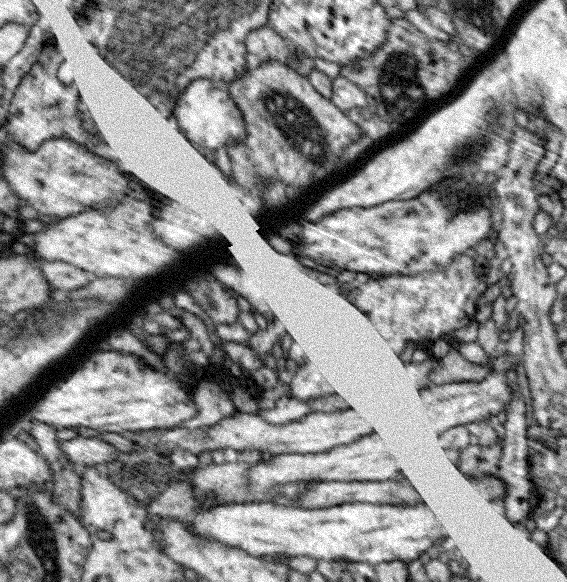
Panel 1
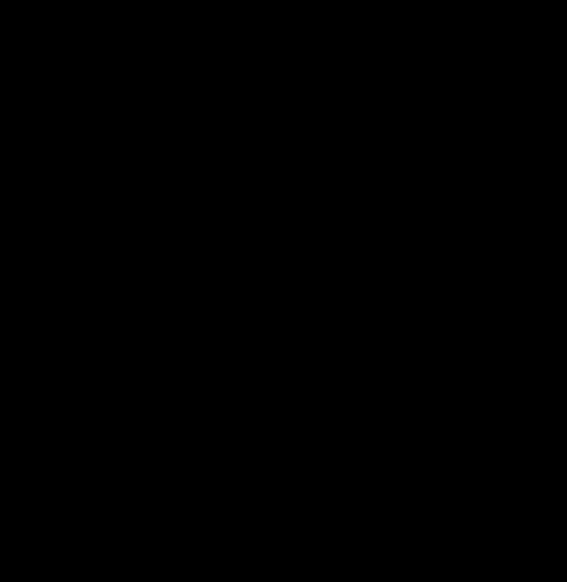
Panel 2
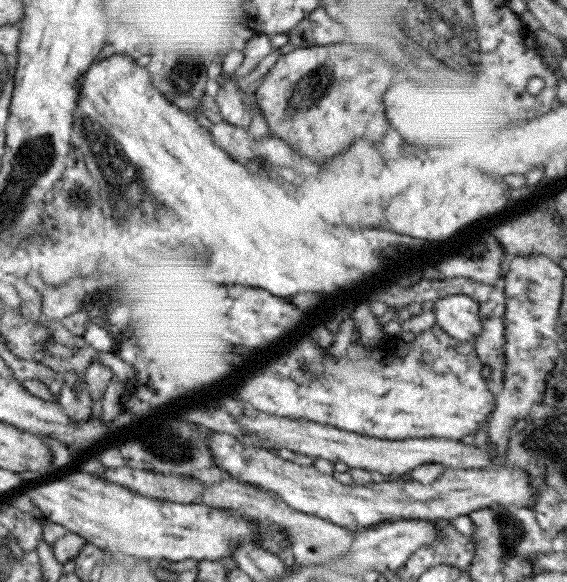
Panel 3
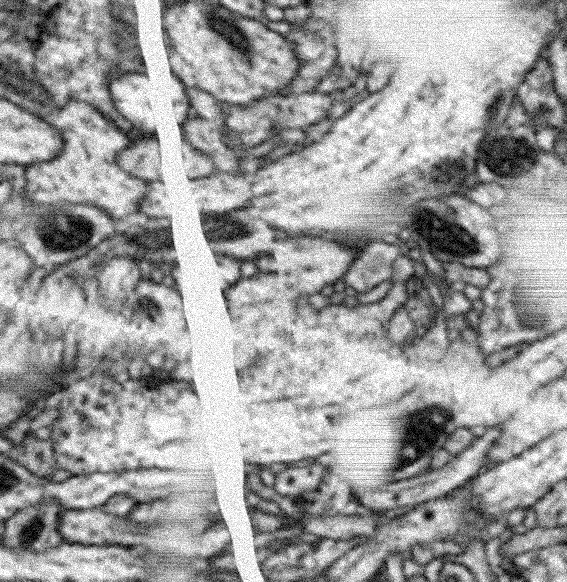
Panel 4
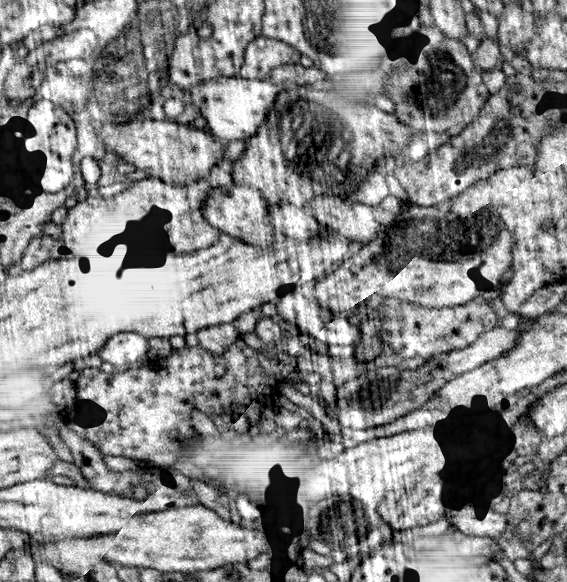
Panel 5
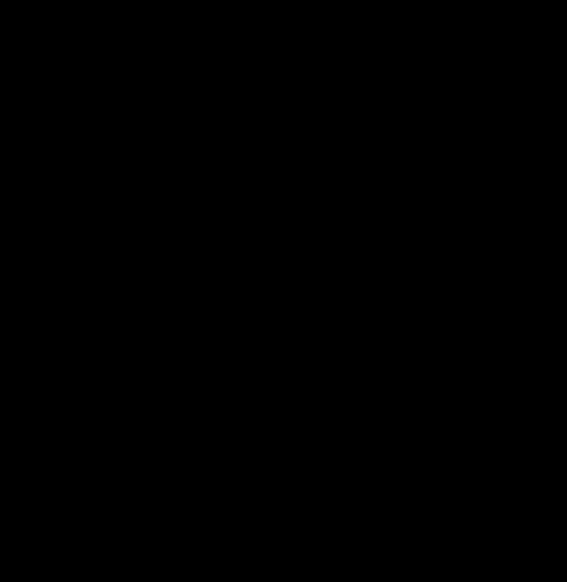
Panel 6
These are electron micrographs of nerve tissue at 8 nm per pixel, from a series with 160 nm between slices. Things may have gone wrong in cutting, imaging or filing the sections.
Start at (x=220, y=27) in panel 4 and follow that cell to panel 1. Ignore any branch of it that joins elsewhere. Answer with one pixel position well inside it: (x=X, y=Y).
(x=288, y=129)

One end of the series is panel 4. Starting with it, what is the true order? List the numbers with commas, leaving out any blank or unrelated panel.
4, 3, 1, 5

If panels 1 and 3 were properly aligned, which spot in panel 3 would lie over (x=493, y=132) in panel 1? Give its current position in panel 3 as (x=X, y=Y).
(x=118, y=189)

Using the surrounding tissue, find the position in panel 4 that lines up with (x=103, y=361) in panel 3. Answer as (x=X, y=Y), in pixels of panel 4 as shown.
(x=467, y=315)

